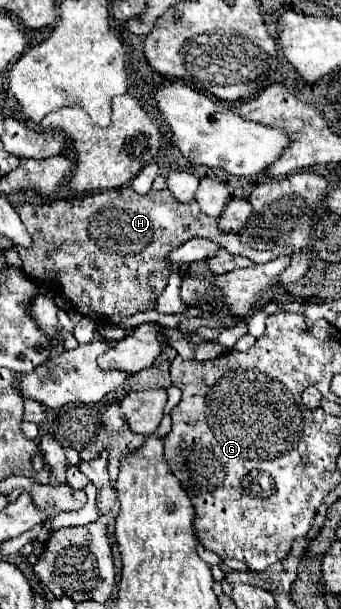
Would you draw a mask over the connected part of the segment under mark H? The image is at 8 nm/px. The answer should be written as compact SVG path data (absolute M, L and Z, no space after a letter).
M121 187L121 189L91 193L85 197L47 201L43 205L25 203L17 207L17 213L23 225L27 227L29 235L33 237L31 249L19 247L19 257L23 261L23 271L27 273L27 277L47 289L53 287L73 305L77 313L91 319L93 323L121 323L123 319L139 311L155 309L157 297L167 287L167 277L169 277L167 257L187 239L193 237L211 239L229 253L247 257L253 263L267 263L269 259L275 259L279 255L295 253L293 247L277 247L273 251L257 251L255 247L247 247L241 243L239 235L219 231L219 219L203 215L203 211L199 211L199 205L195 201L181 203L167 189L165 191L151 189L147 195L137 195L131 187Z

